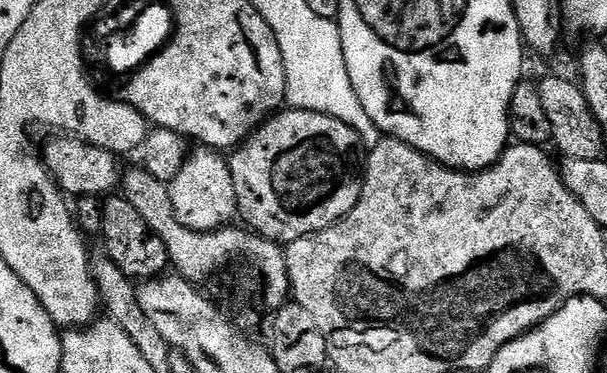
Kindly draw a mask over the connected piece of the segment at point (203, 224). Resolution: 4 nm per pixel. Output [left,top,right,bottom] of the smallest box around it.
[170,148,238,232]

